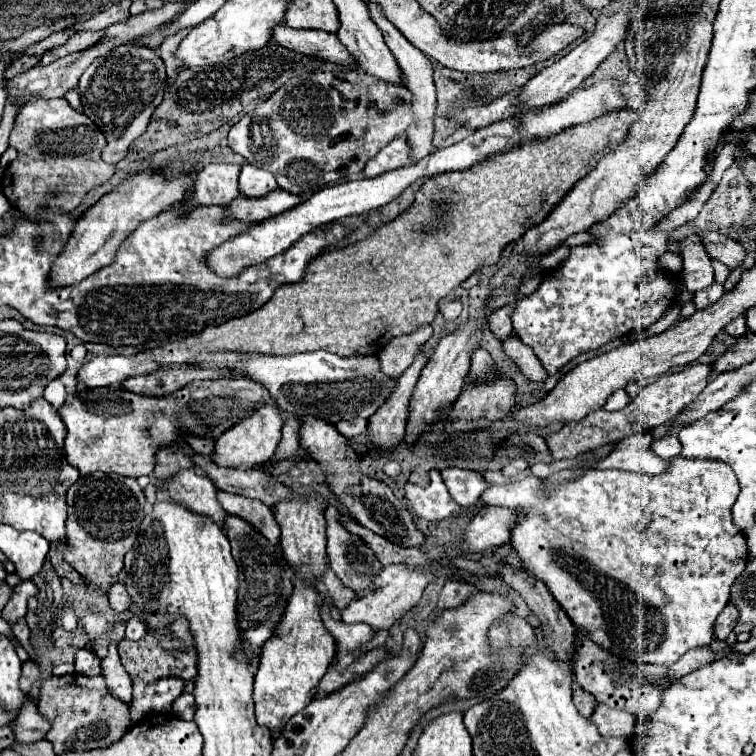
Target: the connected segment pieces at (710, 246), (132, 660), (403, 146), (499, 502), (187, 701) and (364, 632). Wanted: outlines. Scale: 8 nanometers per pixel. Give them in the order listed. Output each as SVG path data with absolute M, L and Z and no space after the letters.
M699 232L699 236L703 238L703 244L713 260L719 260L729 270L735 270L743 264L747 250L739 240L731 236L723 236L719 232Z
M177 618L177 622L173 622L171 626L171 632L181 638L189 650L187 652L165 652L157 646L157 640L153 638L153 632L147 632L147 636L139 642L129 642L129 640L121 640L119 642L119 658L121 658L121 664L123 668L127 670L127 674L135 680L141 680L141 682L155 682L155 680L161 680L161 678L181 678L183 682L191 682L197 674L197 660L195 660L195 648L193 648L193 636L187 628L187 622L185 618Z
M395 138L393 142L389 142L385 148L381 148L363 168L363 176L365 178L373 178L373 176L381 176L385 172L397 170L401 166L405 166L405 162L409 162L409 146L405 142L405 138Z
M675 456L669 460L669 472L661 476L645 476L637 472L623 472L623 470L587 470L581 478L561 484L553 488L549 494L543 490L543 480L537 476L529 476L515 484L495 484L489 490L483 492L481 502L485 506L505 506L515 508L523 506L527 510L527 516L521 524L513 528L511 546L515 546L517 554L525 562L527 570L535 574L537 580L545 582L547 590L553 594L557 604L565 610L569 620L577 626L587 630L587 636L593 638L595 644L605 648L609 654L615 654L623 660L631 660L637 664L655 664L655 666L671 666L679 660L687 650L707 646L713 642L713 622L719 616L719 612L727 606L729 590L733 582L739 578L741 570L747 562L747 546L745 536L737 526L733 526L731 520L731 506L735 504L739 494L739 482L735 474L729 470L729 466L721 466L719 462L701 462L701 460L685 460L681 456Z
M181 694L181 698L177 698L177 702L173 704L173 712L175 712L181 720L193 720L193 714L195 714L193 696L191 696L191 694Z
M325 602L321 606L321 618L323 618L325 626L331 630L331 634L335 636L337 646L339 646L339 662L335 668L345 670L351 662L355 662L361 656L361 654L357 654L359 648L371 642L373 630L367 624L345 624L341 620L333 620L329 610L331 610L331 604Z

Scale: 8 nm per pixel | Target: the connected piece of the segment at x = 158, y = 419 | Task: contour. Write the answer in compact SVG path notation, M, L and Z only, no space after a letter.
M221 378L221 380L197 380L189 386L173 392L171 396L151 398L141 396L133 392L125 392L121 388L97 388L97 390L83 390L81 394L67 396L67 402L59 408L59 414L67 426L67 438L65 438L65 452L67 460L81 472L115 472L119 476L127 478L139 478L149 476L155 468L155 454L161 448L169 448L173 444L179 444L185 440L185 434L199 436L199 438L211 438L217 440L223 432L227 432L231 426L235 426L243 416L253 414L259 406L273 404L271 394L261 386L259 382L251 378Z

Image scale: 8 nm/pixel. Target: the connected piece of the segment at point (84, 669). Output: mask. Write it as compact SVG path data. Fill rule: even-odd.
M81 648L75 652L75 672L85 676L97 676L101 674L101 660L97 660L91 650Z

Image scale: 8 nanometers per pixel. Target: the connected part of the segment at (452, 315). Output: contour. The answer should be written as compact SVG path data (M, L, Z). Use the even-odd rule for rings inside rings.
M445 302L441 306L441 312L443 312L445 320L455 320L461 314L461 302Z

